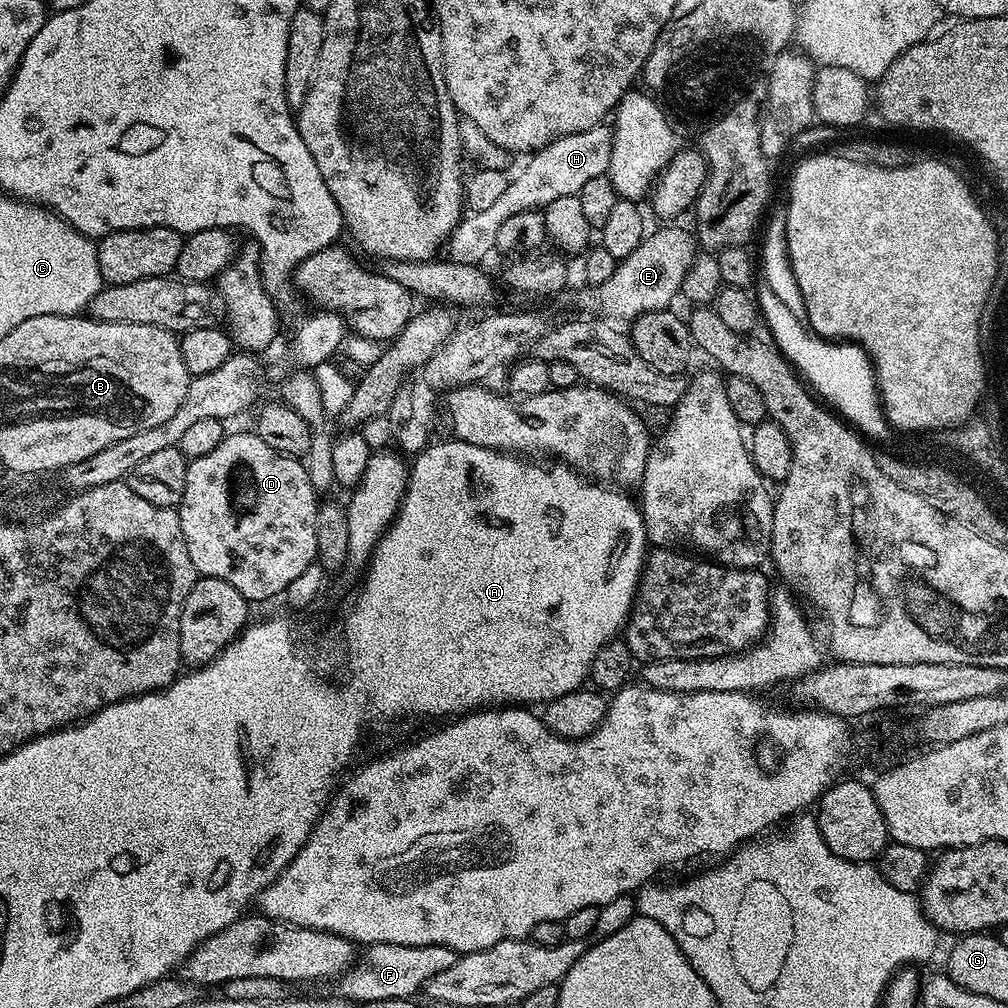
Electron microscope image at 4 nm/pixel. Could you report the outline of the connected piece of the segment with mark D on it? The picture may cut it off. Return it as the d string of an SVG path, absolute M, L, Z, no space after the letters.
M236 432L225 435L218 446L202 457L189 459L186 470L186 490L178 511L182 534L190 562L200 576L222 578L230 582L245 600L272 600L279 597L306 570L317 563L315 537L318 494L306 478L303 463L297 457L276 452L257 434Z

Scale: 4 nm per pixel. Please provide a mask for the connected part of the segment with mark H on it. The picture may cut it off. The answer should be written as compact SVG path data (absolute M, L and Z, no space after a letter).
M599 124L590 130L575 132L572 135L560 136L544 148L539 148L527 160L528 164L508 183L505 193L487 210L469 211L457 224L451 234L451 259L455 263L481 263L496 248L498 231L502 222L514 214L544 209L558 198L579 195L579 192L590 179L605 175L612 149L612 133L609 127Z

